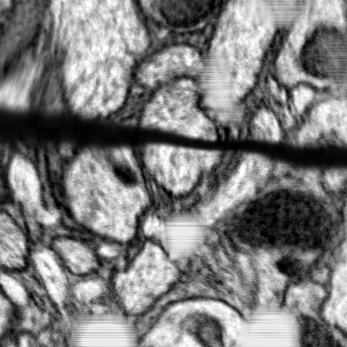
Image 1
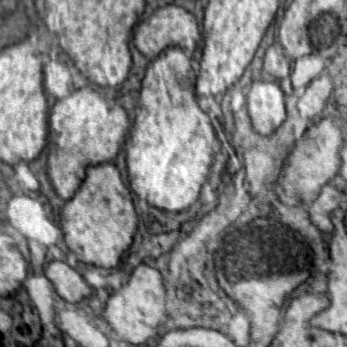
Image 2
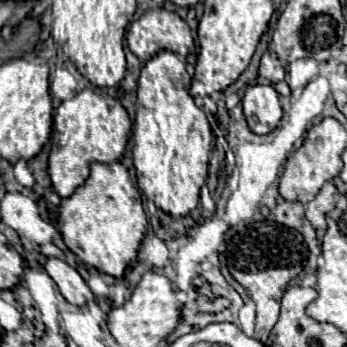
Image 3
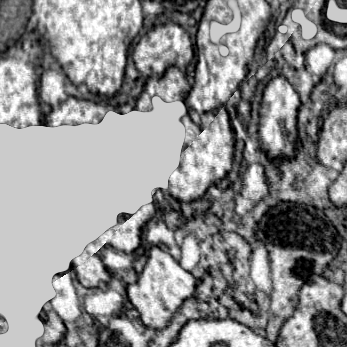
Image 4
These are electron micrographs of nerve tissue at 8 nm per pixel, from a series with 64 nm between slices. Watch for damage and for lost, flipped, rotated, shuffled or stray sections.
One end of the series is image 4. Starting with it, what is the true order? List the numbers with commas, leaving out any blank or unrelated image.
4, 1, 3, 2

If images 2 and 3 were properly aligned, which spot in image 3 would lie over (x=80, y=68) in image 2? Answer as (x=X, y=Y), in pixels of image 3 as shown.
(x=81, y=72)

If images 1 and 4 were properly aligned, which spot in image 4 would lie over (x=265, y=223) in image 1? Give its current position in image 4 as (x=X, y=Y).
(x=278, y=229)

